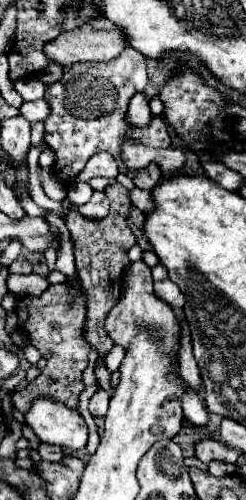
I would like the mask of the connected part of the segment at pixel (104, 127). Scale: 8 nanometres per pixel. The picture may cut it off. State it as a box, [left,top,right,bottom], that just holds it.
[44,47,172,185]

